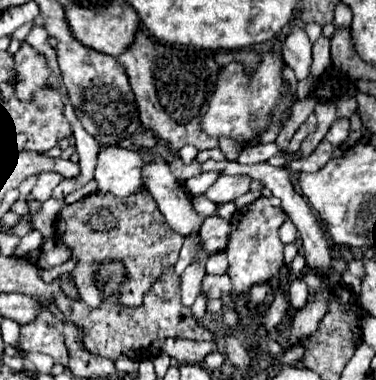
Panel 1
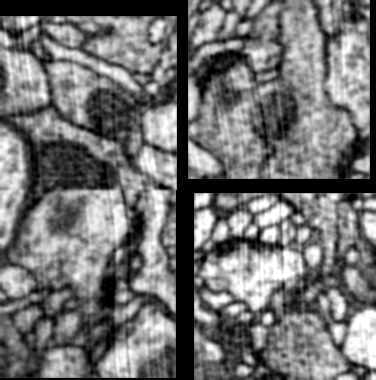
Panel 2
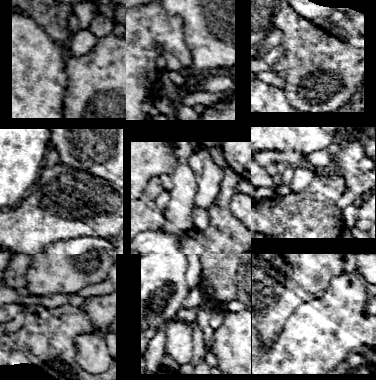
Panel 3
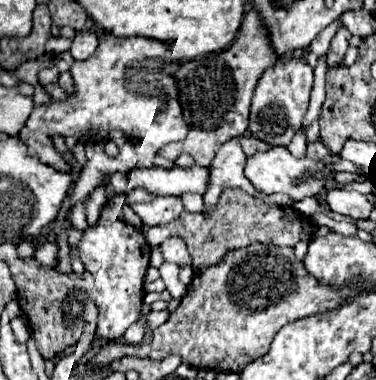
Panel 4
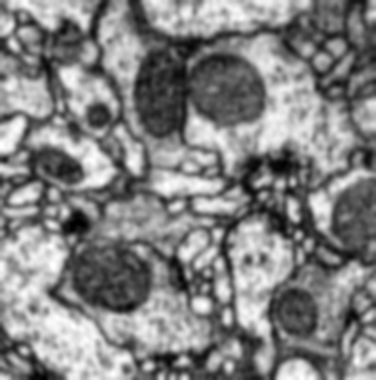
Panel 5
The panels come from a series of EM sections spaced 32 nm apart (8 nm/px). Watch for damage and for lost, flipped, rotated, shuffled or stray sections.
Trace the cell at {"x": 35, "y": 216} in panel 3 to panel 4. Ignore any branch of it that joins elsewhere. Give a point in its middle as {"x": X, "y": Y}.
{"x": 218, "y": 86}

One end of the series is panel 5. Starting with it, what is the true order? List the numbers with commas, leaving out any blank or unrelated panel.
5, 3, 4, 2, 1

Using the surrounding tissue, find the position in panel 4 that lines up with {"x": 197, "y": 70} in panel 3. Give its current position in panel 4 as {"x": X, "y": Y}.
{"x": 73, "y": 181}

